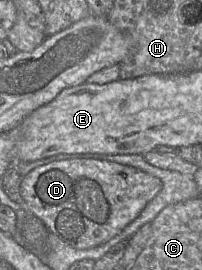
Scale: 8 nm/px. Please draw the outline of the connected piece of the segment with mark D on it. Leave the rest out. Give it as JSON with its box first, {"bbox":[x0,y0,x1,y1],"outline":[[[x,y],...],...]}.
{"bbox":[21,158,161,248],"outline":[[[73,158],[34,168],[22,178],[21,195],[28,210],[73,248],[99,246],[120,233],[161,191],[159,178],[120,163]]]}

